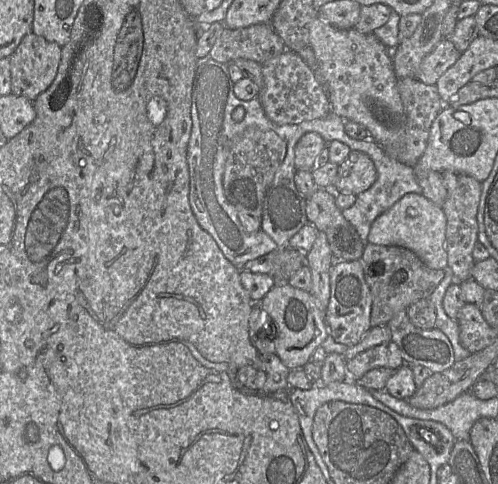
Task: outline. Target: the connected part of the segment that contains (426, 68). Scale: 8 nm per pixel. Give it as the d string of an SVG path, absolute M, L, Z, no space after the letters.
M442 38L422 60L415 78L426 85L436 85L438 79L456 63L461 54L451 40Z

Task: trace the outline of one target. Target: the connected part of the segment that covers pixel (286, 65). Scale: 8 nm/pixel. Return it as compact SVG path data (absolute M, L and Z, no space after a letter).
M284 50L261 64L261 69L263 88L259 100L267 117L276 124L299 124L323 118L331 111L325 89L297 53Z

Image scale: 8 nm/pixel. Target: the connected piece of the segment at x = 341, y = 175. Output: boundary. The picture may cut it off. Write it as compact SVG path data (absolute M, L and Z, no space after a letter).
M351 150L347 158L338 165L337 175L333 181L331 188L323 188L323 189L330 189L334 193L359 195L360 193L368 190L374 184L376 179L377 179L377 171L371 158L364 152Z

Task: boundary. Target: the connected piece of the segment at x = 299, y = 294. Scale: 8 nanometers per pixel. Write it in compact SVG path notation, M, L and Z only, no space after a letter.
M277 283L258 305L268 314L275 327L276 355L290 370L302 368L310 361L313 352L329 337L324 312L318 307L310 291L292 287L289 283Z

